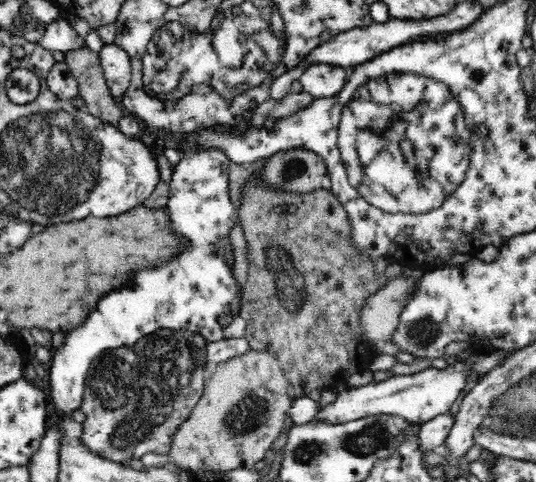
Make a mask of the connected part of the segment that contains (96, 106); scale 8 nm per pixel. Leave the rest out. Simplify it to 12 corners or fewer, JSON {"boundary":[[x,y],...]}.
{"boundary":[[82,46],[64,55],[84,109],[118,127],[122,109],[99,54]]}

